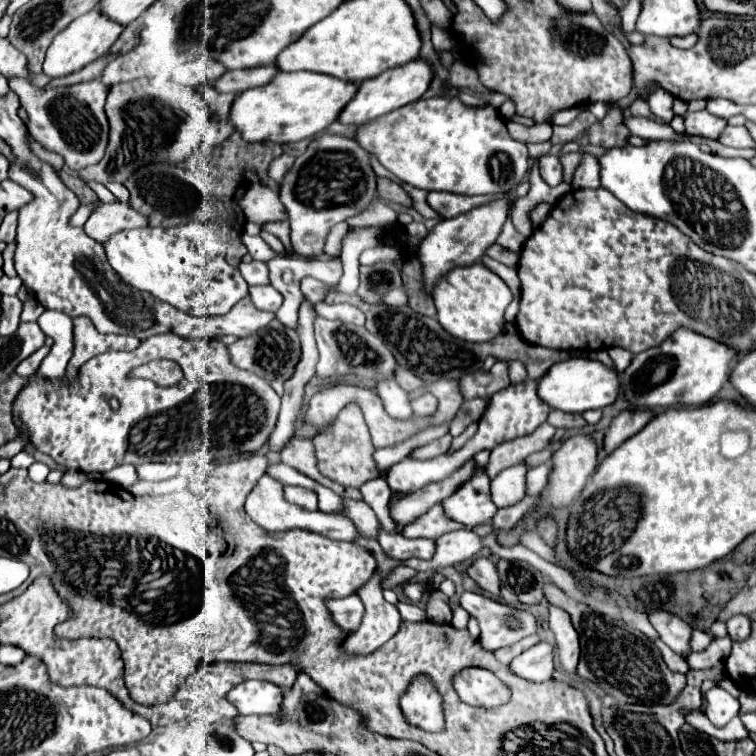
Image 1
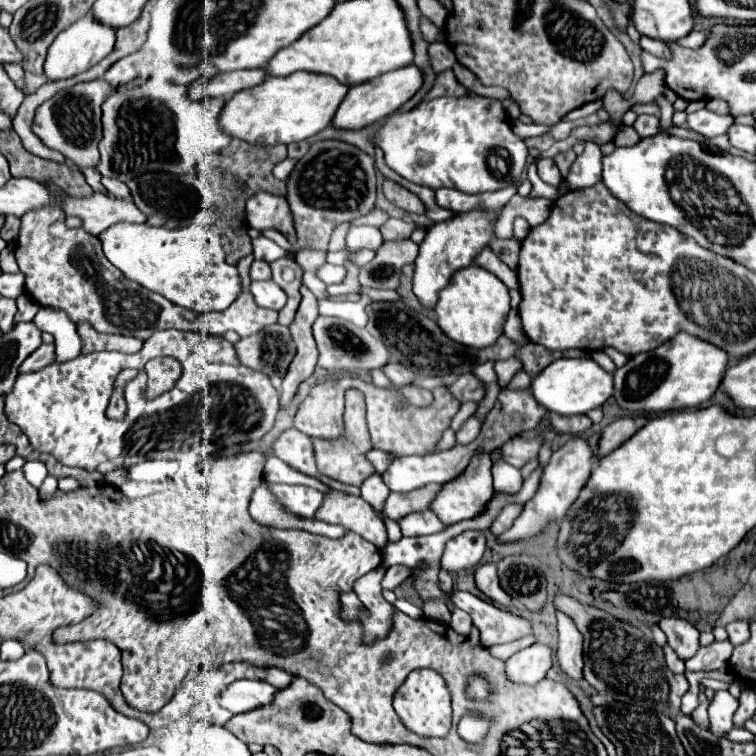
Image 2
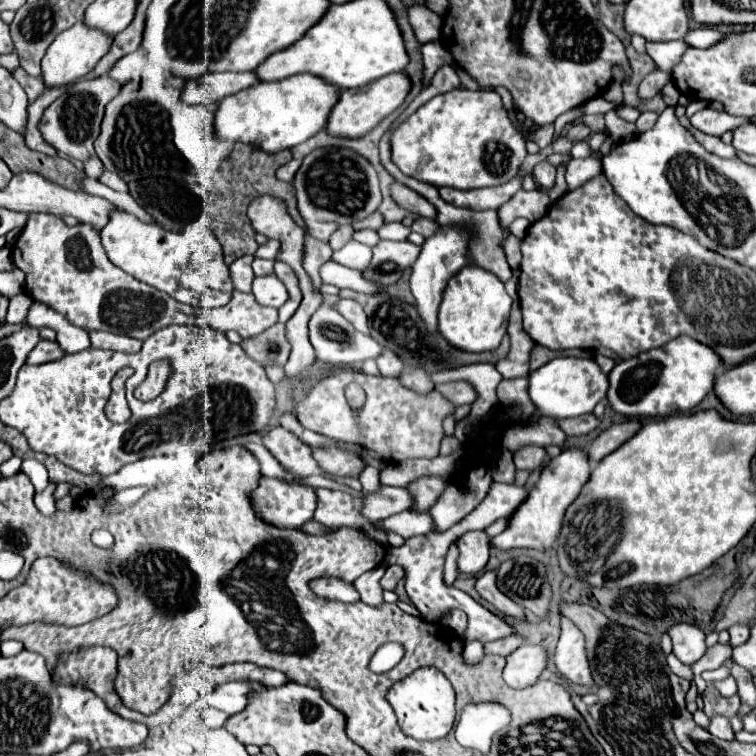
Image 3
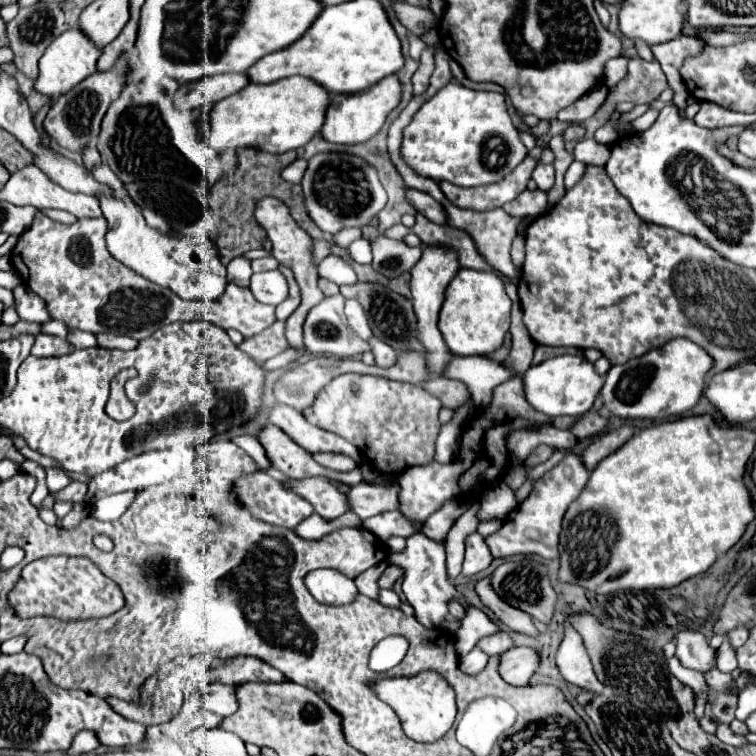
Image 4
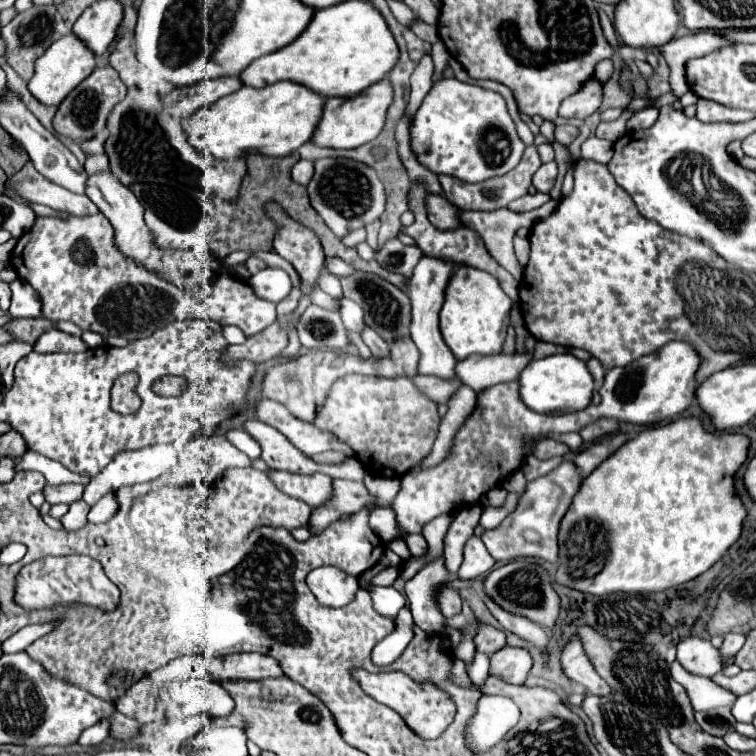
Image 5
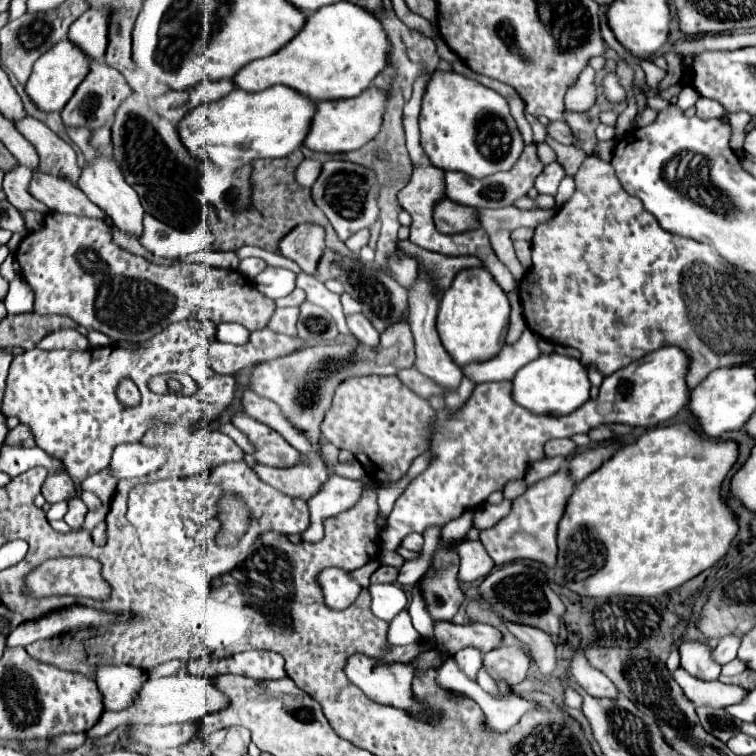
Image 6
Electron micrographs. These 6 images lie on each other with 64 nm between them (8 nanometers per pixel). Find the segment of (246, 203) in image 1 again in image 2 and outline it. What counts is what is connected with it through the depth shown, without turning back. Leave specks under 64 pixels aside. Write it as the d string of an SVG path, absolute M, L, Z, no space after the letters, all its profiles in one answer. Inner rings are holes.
M258 192L256 196L250 196L246 204L246 218L248 224L260 232L274 228L282 232L288 238L288 242L296 240L292 214L282 196L274 196L270 192Z

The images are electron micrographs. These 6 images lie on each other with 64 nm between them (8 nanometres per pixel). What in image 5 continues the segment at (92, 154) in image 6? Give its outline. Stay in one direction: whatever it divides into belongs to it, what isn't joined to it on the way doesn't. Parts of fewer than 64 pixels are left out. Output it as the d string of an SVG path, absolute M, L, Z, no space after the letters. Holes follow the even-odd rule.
M104 154L102 156L88 156L84 168L86 168L88 174L92 174L92 172L104 172L104 170L108 170L108 158Z

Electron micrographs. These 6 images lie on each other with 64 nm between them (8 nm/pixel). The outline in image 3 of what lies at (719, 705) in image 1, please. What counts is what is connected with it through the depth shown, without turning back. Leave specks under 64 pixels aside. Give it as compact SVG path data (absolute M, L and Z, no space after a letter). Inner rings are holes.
M720 714L712 716L708 730L710 730L710 734L716 736L716 738L722 738L722 740L734 740L734 732L732 732L730 720L728 720L726 716L720 716Z

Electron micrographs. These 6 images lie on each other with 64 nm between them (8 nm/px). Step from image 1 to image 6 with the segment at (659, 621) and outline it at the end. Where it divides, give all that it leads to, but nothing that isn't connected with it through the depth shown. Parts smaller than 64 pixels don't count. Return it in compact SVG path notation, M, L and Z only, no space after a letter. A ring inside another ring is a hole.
M702 642L680 644L680 666L700 680L716 680L720 672L712 654L708 654L708 644Z

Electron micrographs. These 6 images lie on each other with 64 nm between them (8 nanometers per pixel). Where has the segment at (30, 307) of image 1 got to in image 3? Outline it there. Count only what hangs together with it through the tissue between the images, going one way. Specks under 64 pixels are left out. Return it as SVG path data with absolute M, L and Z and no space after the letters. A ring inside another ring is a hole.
M18 294L10 298L10 310L8 310L8 322L12 324L22 324L28 316L28 308L32 306L34 300L28 298L28 294Z

